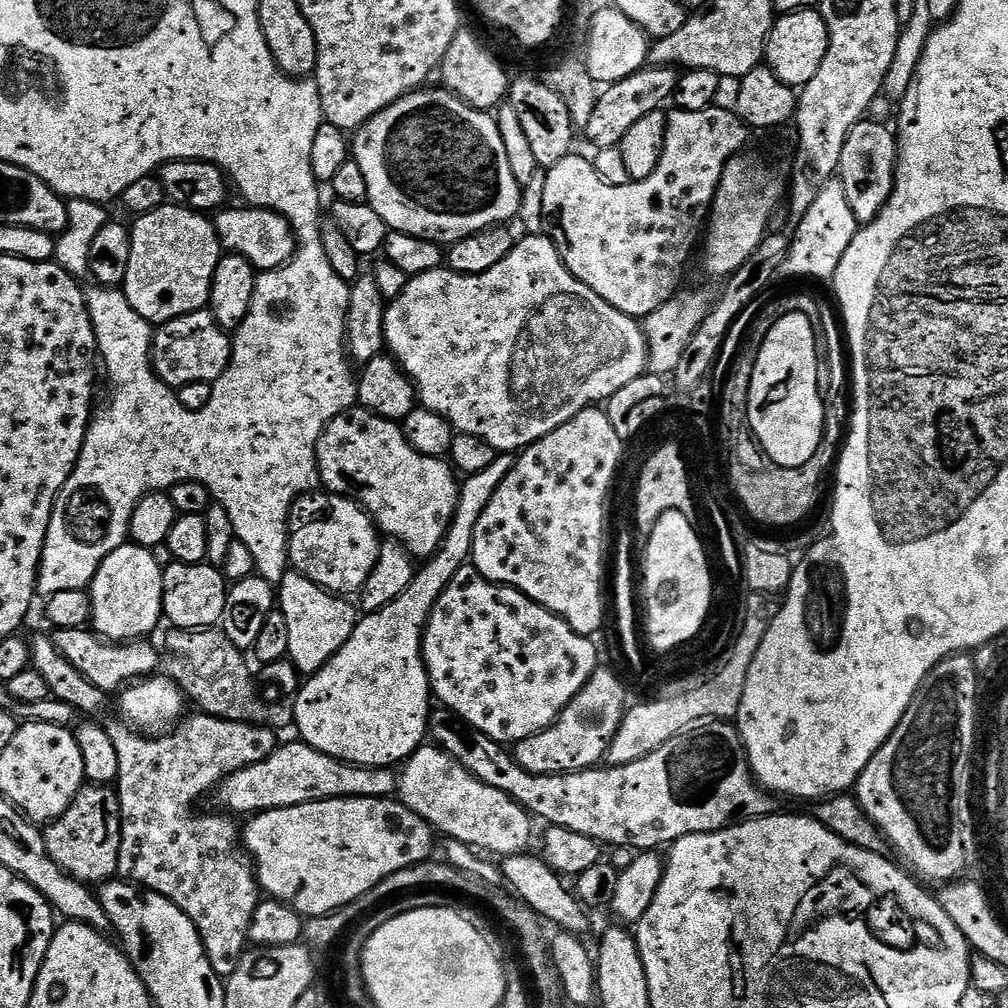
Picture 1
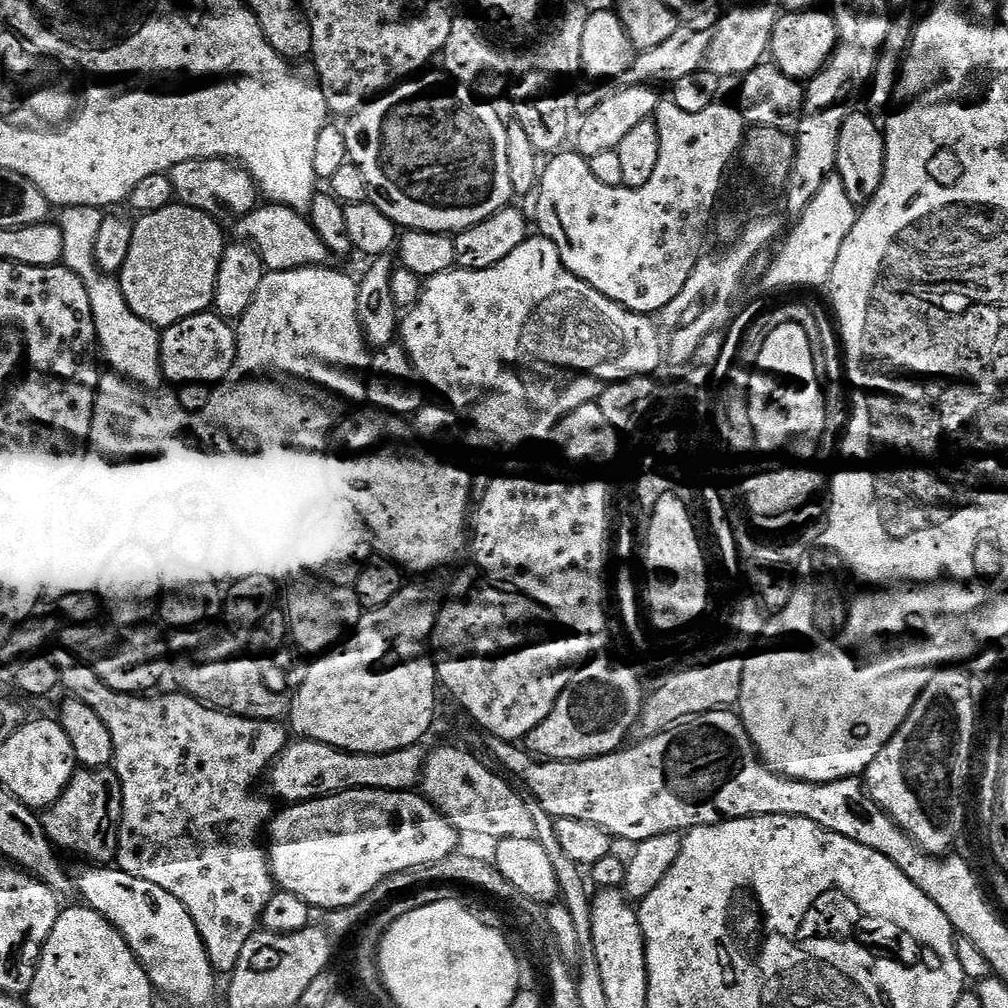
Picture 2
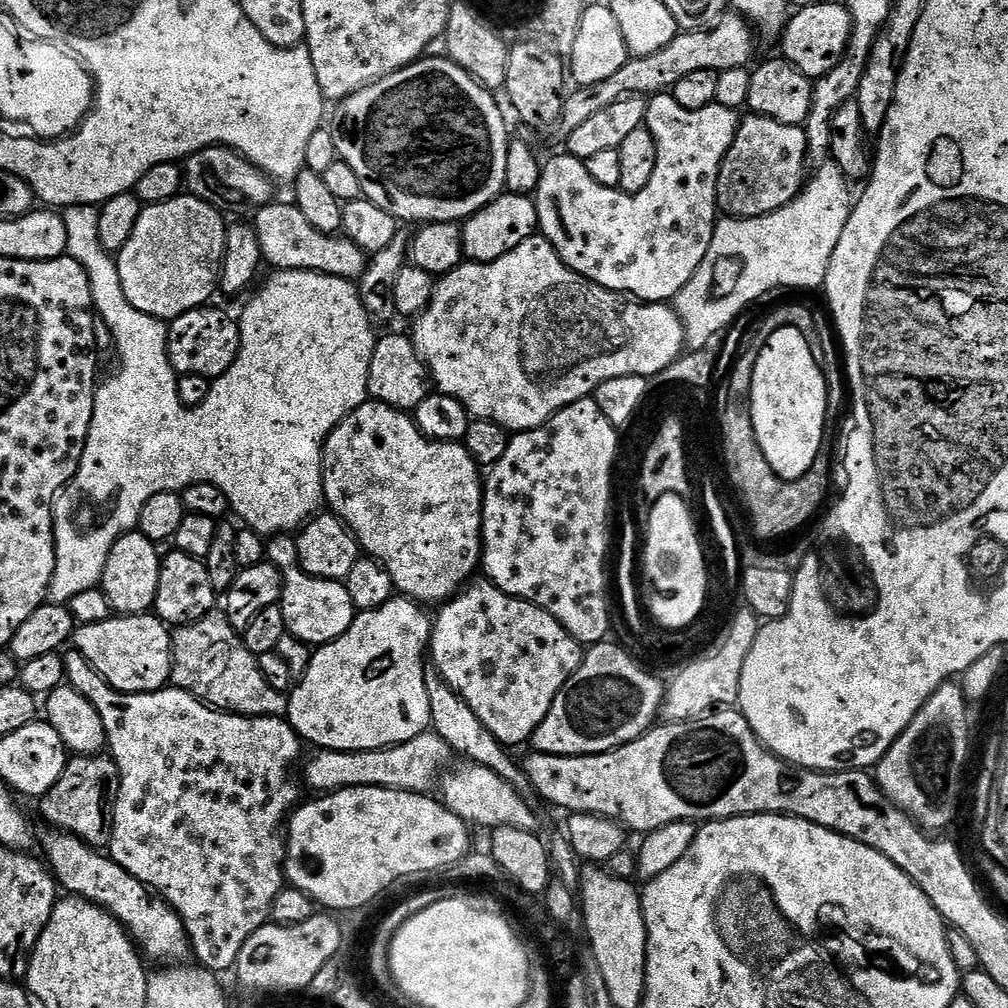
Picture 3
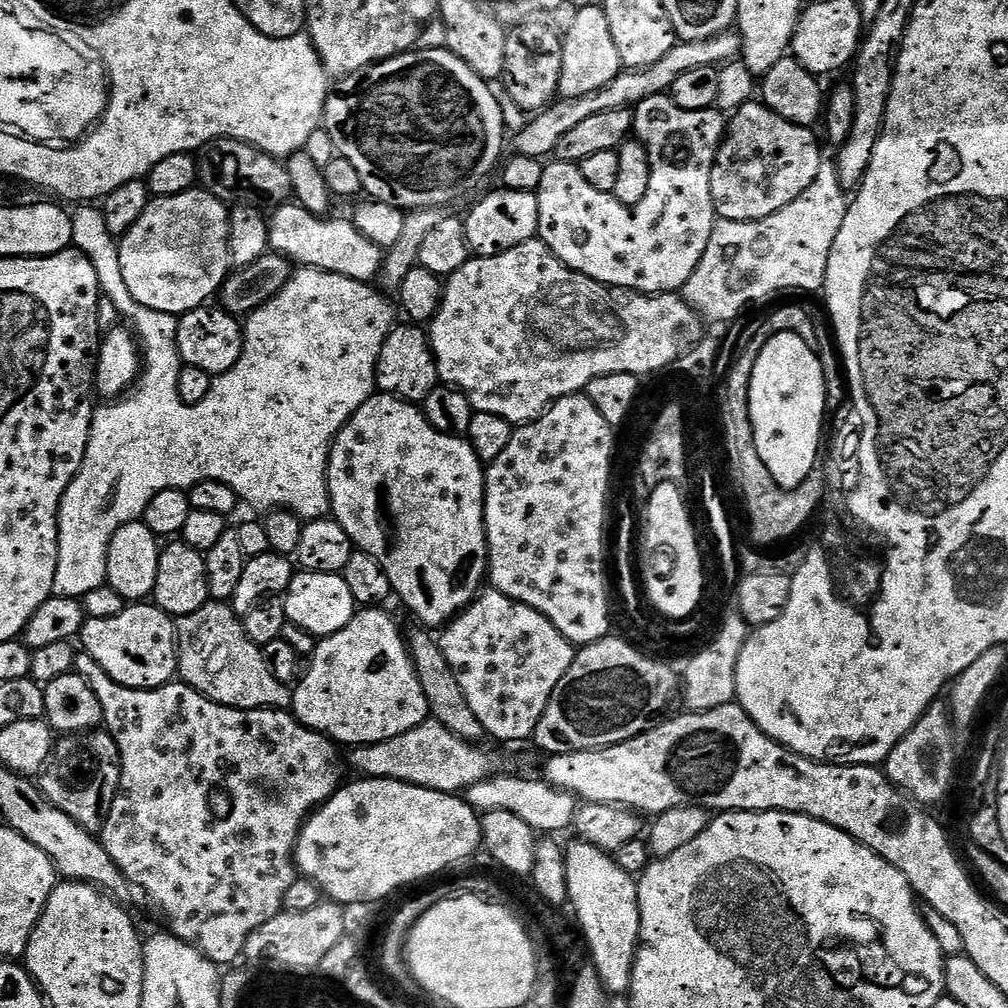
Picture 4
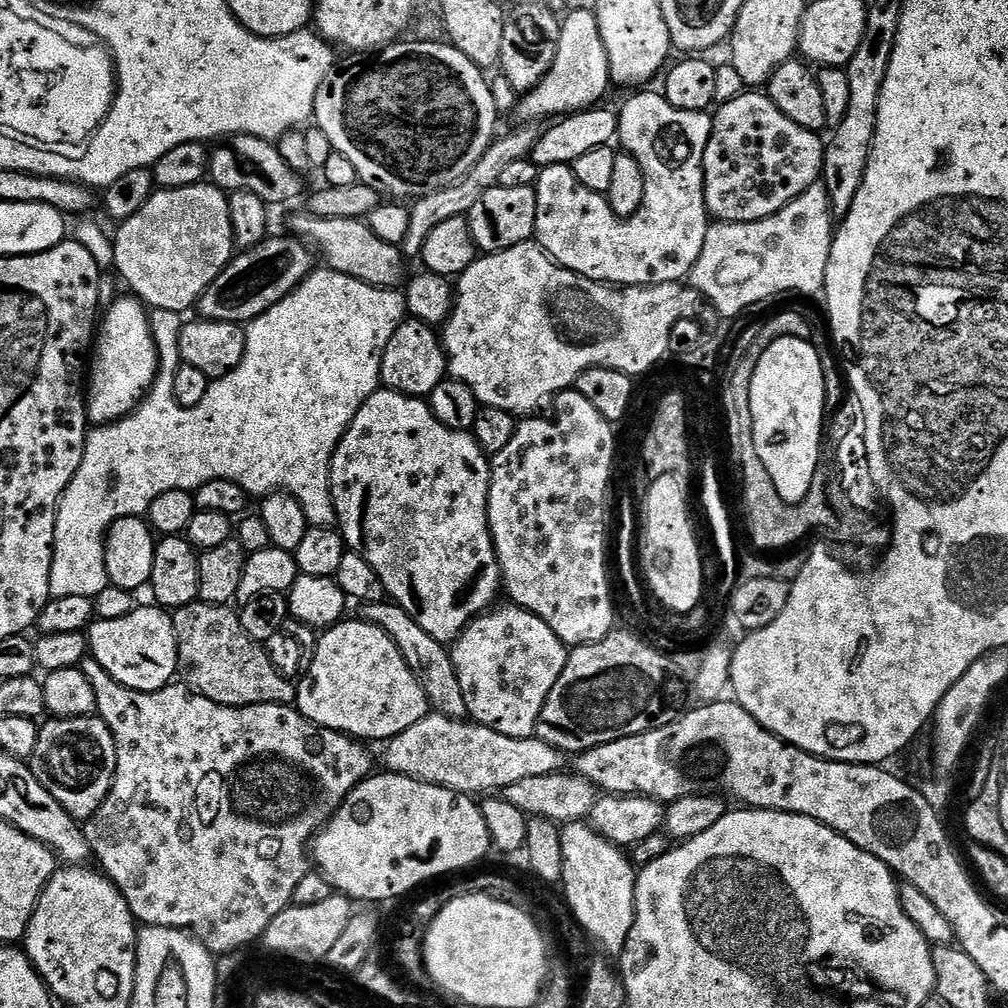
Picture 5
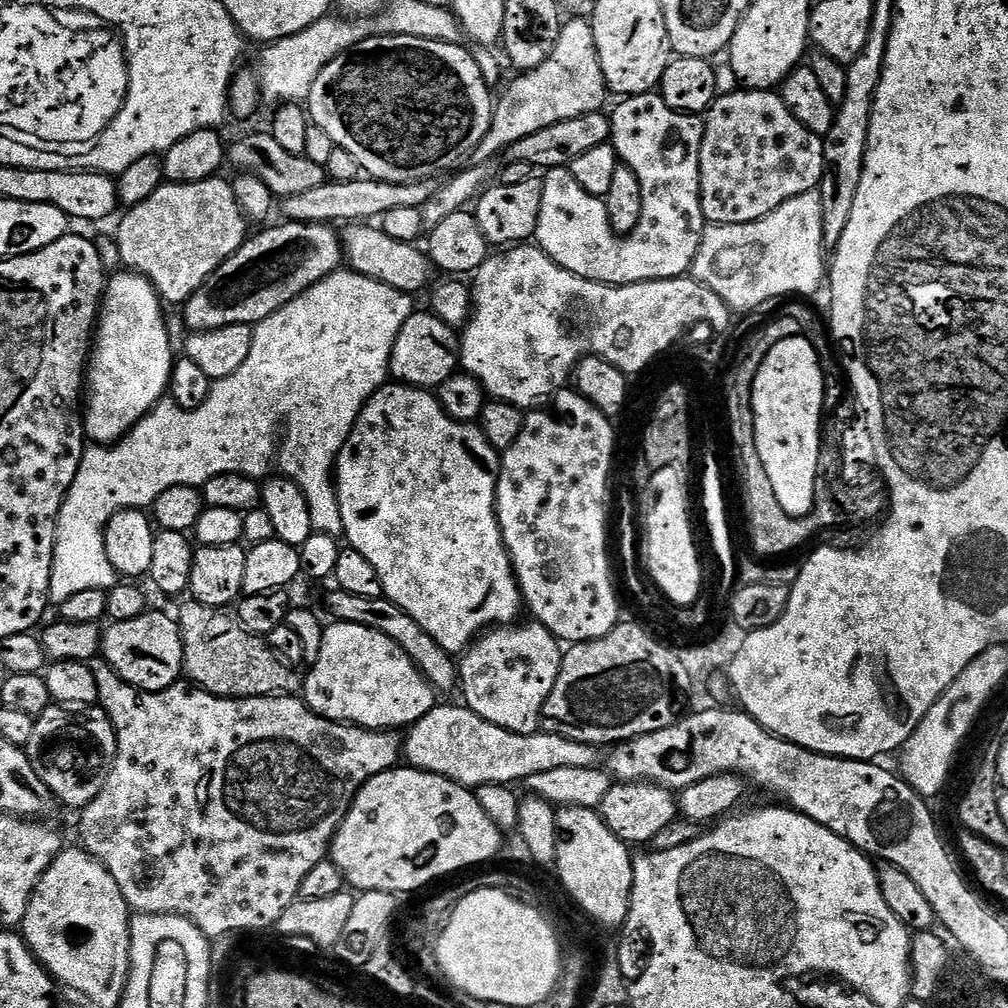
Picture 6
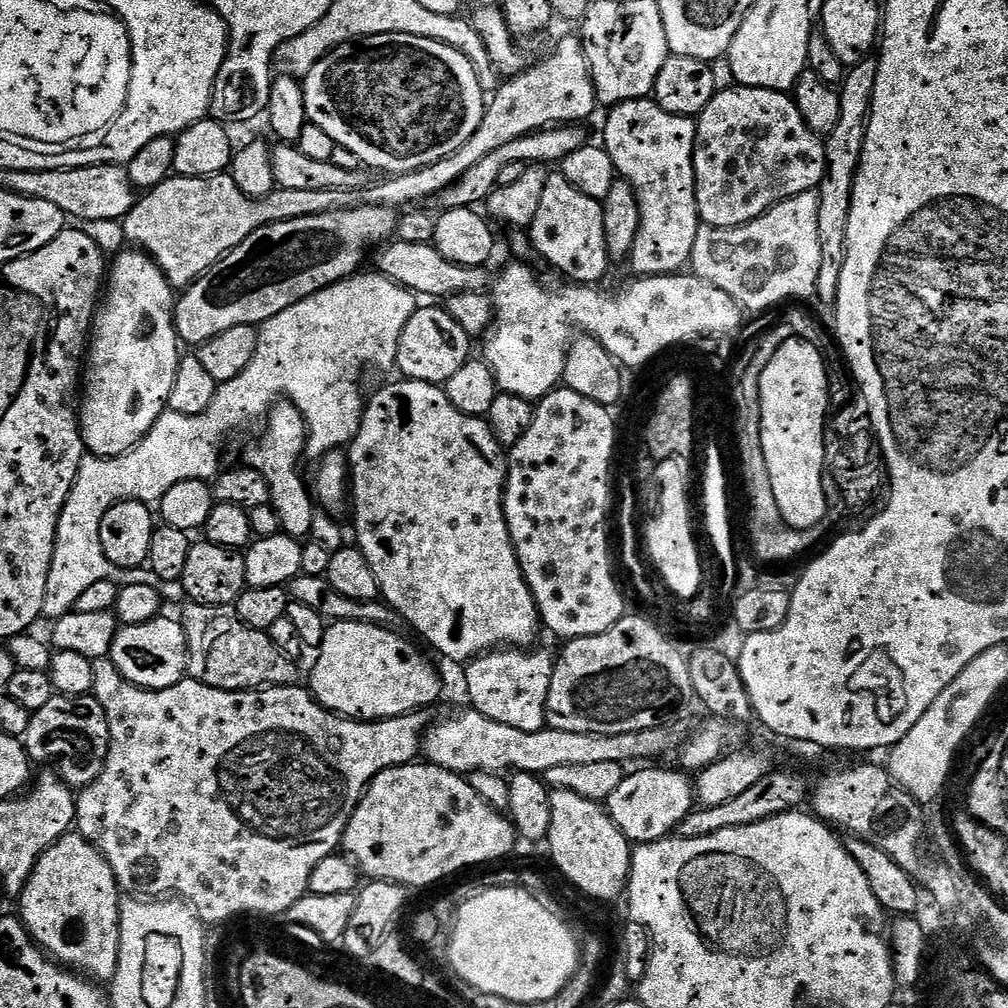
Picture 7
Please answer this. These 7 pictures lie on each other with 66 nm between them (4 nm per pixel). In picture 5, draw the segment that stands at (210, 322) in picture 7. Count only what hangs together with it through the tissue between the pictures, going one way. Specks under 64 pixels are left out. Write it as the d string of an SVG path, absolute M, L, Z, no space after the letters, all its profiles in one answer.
M291 234L274 236L265 238L258 246L233 255L222 274L214 278L212 285L199 298L199 315L203 319L247 325L249 320L266 314L270 306L282 302L282 298L289 296L305 278L313 275L313 249Z

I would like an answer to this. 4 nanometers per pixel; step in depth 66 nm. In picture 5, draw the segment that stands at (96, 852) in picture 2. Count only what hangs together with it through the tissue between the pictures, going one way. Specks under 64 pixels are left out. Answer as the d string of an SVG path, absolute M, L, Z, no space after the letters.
M93 714L48 718L39 725L39 729L38 742L30 757L33 774L77 822L87 822L102 802L106 802L114 782L116 747L110 726L106 726L99 714Z

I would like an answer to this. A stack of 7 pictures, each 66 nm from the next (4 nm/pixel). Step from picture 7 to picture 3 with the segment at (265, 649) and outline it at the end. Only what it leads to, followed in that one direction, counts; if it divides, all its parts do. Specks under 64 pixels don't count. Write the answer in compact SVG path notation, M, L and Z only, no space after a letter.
M222 610L207 612L201 620L193 624L181 624L172 632L172 678L171 683L177 688L186 690L191 696L197 696L205 704L232 712L236 716L279 716L287 717L288 696L274 690L266 678L262 678L262 670L258 657L246 650L241 633L230 626L226 614Z

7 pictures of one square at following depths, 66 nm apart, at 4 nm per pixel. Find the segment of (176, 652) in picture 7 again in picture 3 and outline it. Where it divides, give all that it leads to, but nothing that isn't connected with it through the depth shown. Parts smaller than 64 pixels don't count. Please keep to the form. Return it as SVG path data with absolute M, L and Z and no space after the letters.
M113 614L108 617L106 622L94 622L93 624L82 624L76 629L76 633L72 635L71 643L74 645L75 651L82 654L82 658L86 658L86 662L90 662L90 666L94 666L94 670L98 670L98 674L102 674L102 678L106 678L106 682L110 682L110 686L114 686L119 692L156 692L160 688L165 687L172 678L172 632L169 625L165 624L159 616L155 614L141 614L138 616L122 616Z

